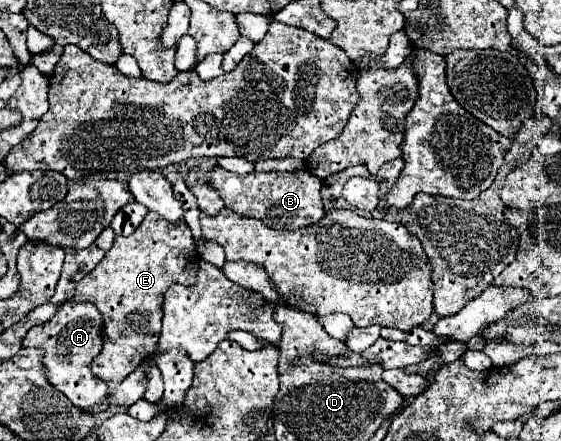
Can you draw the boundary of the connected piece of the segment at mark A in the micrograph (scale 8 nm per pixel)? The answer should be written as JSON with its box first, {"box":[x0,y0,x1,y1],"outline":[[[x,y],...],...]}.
{"box":[23,302,107,410],"outline":[[[65,302],[59,306],[57,314],[39,326],[33,326],[29,334],[25,336],[23,346],[37,346],[45,350],[45,374],[47,380],[63,392],[73,406],[81,410],[93,410],[99,406],[107,394],[105,382],[101,382],[97,376],[91,372],[91,362],[93,358],[101,352],[103,344],[103,316],[97,310],[95,304],[89,302]]]}

